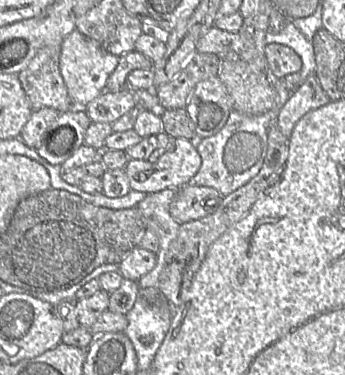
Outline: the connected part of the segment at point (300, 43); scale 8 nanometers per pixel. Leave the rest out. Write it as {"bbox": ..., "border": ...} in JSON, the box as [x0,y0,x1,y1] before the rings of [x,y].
{"bbox":[265,20,316,79],"border":[[[287,20],[284,28],[277,34],[267,31],[265,41],[267,44],[278,43],[292,48],[302,60],[299,74],[304,75],[304,79],[307,79],[312,73],[315,74],[316,63],[312,41],[305,38],[292,20]]]}

